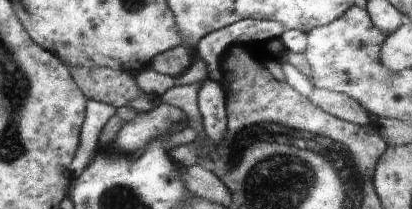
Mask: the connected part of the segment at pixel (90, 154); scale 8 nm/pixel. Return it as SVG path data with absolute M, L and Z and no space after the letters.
M87 99L84 121L82 122L82 153L78 153L78 161L74 161L74 173L80 175L90 165L90 161L96 155L96 149L100 146L100 135L110 119L115 115L116 107Z

